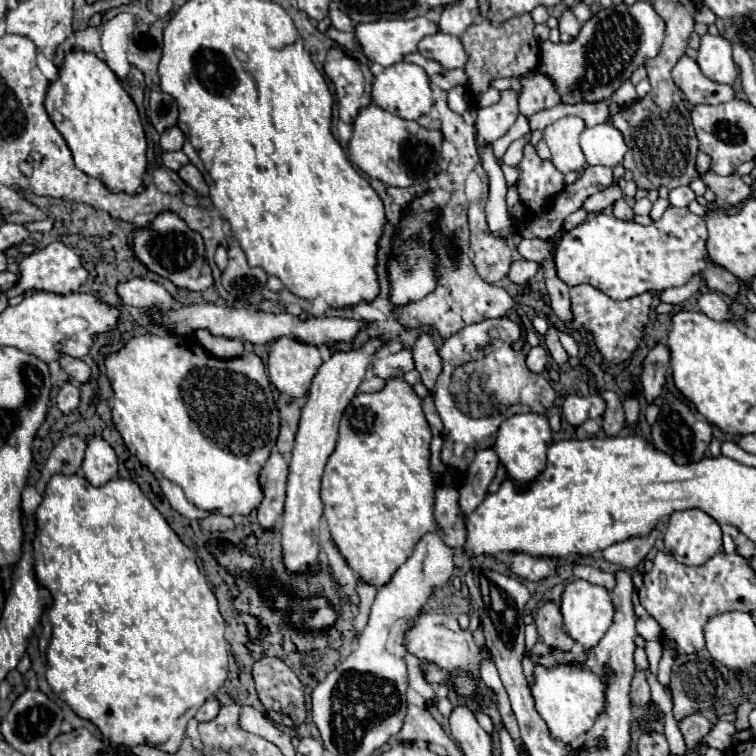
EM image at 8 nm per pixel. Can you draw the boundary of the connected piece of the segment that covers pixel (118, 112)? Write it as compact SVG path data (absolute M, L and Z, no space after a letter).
M72 48L58 70L58 78L50 82L44 106L52 124L66 140L78 170L100 178L112 192L134 194L144 184L146 136L138 108L104 60L92 52Z

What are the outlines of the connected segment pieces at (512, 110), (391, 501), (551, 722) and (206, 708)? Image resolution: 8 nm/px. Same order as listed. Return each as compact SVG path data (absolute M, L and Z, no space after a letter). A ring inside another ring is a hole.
M504 90L498 104L478 108L476 118L476 142L480 148L502 138L518 118L518 96L512 90Z
M388 378L386 386L380 392L356 394L344 410L344 416L342 416L342 422L340 422L338 444L336 444L336 450L332 452L332 456L328 458L328 464L326 464L326 470L324 470L324 476L322 476L322 502L324 502L324 516L330 524L332 542L338 546L338 550L342 552L342 556L346 558L350 568L354 568L364 582L370 582L370 584L376 584L376 586L382 586L384 582L388 582L392 572L396 572L396 568L402 566L408 560L408 556L414 550L414 544L426 532L438 528L438 524L434 520L434 514L432 514L434 512L436 482L434 482L434 476L430 472L430 440L432 440L432 432L430 432L430 426L428 426L428 422L424 418L424 412L422 412L422 398L414 392L414 388L404 378Z
M536 666L534 674L536 684L530 690L536 700L536 710L546 720L552 738L560 738L564 744L570 744L574 738L588 732L604 708L606 686L600 678L596 678L596 674L592 674L586 666L556 666L554 670Z
M212 698L212 700L206 700L206 702L202 704L202 708L196 712L194 718L196 718L198 722L210 722L210 720L216 718L218 710L220 710L220 702L218 702L216 698Z

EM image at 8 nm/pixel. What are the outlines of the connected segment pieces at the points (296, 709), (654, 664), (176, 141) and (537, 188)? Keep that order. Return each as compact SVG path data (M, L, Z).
M264 656L260 658L254 668L252 668L252 676L256 682L256 690L258 690L258 698L264 704L268 716L284 726L296 728L298 724L302 724L306 720L306 706L304 706L304 688L298 680L298 676L278 658L270 658Z
M647 641L645 645L649 669L653 674L657 674L658 664L662 657L662 645L660 644L660 641Z
M178 126L168 128L160 138L160 146L166 152L168 150L182 150L182 144L184 144L184 134L182 134L182 130Z
M526 144L524 148L524 158L518 164L518 170L520 170L518 188L522 204L532 214L544 212L548 198L554 198L560 192L560 186L564 186L562 172L558 172L552 166L552 162L540 160L530 144Z

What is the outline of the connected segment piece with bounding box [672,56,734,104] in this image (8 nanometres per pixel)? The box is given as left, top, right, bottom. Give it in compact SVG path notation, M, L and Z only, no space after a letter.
M682 56L672 68L672 80L692 104L722 104L734 98L732 86L722 86L706 78L700 72L696 60L688 56Z

